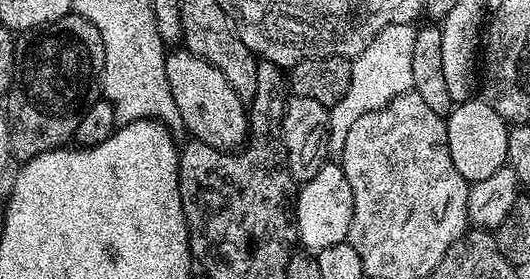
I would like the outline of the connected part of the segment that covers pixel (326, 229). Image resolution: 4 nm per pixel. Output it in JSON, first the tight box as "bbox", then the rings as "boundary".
{"bbox":[294,163,353,250],"boundary":[[[341,163],[323,164],[320,170],[316,170],[316,178],[301,185],[296,192],[294,223],[298,225],[298,244],[306,250],[317,250],[347,243],[353,205],[352,186],[348,186],[348,178],[344,178]]]}

